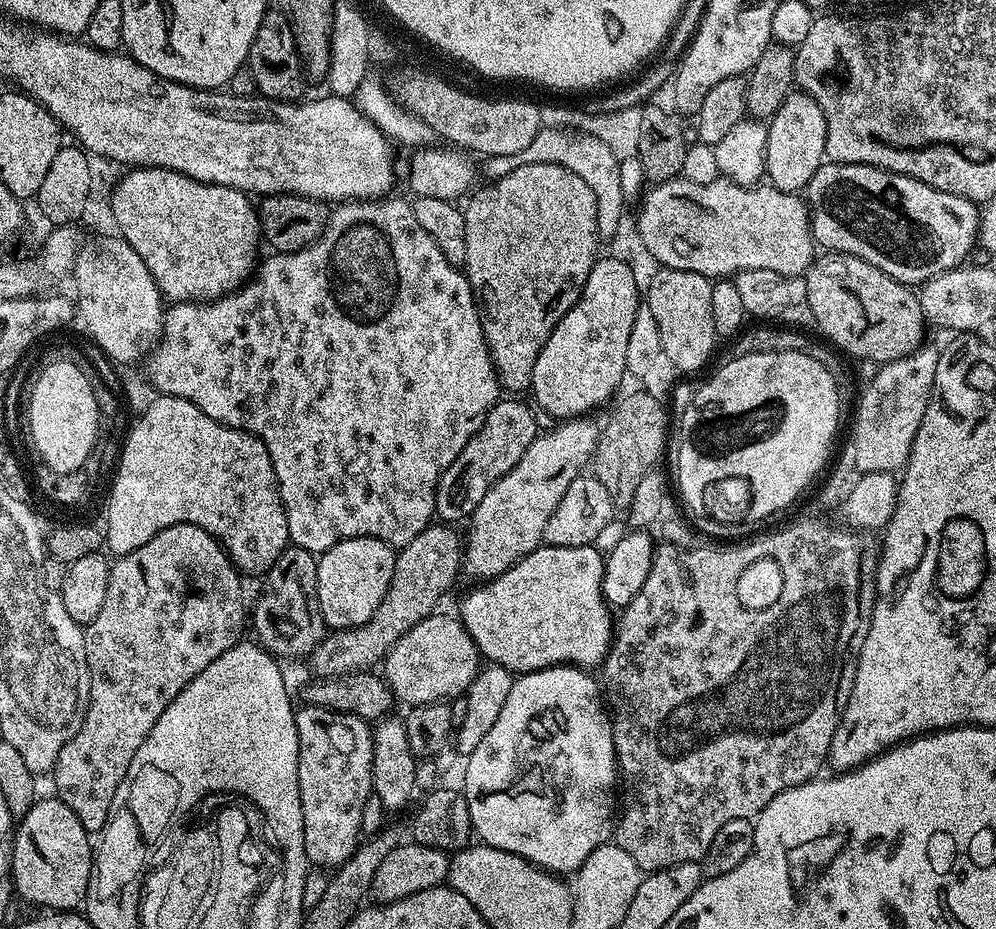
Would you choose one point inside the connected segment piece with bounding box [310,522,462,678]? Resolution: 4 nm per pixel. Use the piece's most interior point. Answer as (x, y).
(425, 569)

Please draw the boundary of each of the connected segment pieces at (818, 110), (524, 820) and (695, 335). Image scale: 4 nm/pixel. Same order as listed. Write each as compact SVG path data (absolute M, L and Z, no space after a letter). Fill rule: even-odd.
M794 90L788 95L786 102L778 106L766 125L768 137L764 170L767 183L793 194L807 189L810 178L814 178L814 174L826 160L826 118L822 114L822 106L818 106L818 102L804 92Z
M575 666L543 668L537 672L517 675L510 686L510 694L506 694L506 702L502 706L502 711L498 713L498 719L494 721L494 726L490 726L486 738L482 738L482 742L478 742L478 747L466 758L465 764L468 765L464 768L462 791L470 810L473 833L477 837L481 836L479 839L485 845L520 855L522 859L553 874L577 873L594 850L609 843L614 832L614 813L618 808L618 765L612 737L612 721L602 695L601 685L597 677L595 680L592 675L591 671Z
M663 266L655 269L652 281L646 284L646 307L658 322L662 350L681 373L696 372L712 356L718 337L714 330L714 314L710 310L713 281L690 270L674 270Z

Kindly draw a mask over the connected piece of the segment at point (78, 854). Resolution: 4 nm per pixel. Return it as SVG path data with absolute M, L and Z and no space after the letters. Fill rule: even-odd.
M58 798L37 799L26 815L19 817L11 837L12 884L15 895L28 904L37 904L40 910L66 912L83 905L88 895L92 873L94 844L90 834L78 822L74 810Z

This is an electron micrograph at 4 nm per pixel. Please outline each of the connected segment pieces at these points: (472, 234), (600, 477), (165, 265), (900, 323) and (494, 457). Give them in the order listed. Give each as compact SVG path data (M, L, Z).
M523 164L518 166L518 170L510 170L510 174L485 183L485 185L485 188L477 187L471 193L470 199L467 201L467 203L469 202L468 208L463 209L466 222L466 258L462 268L467 275L472 291L476 294L479 307L482 309L484 337L488 343L488 353L492 356L496 377L500 379L501 389L508 394L527 393L532 386L534 362L538 362L538 354L542 350L542 346L546 346L546 338L550 338L554 326L558 326L558 322L570 311L574 302L578 302L578 298L586 286L586 278L598 259L598 253L596 253L598 202L594 198L594 190L590 190L590 186L586 186L586 182L582 182L582 178L578 178L578 174L557 164Z
M635 390L612 412L608 421L603 421L600 437L596 443L596 454L594 457L594 475L602 486L606 486L606 494L610 494L613 505L617 509L627 509L638 482L646 477L648 471L655 469L660 463L660 455L664 452L664 443L668 440L668 416L664 413L665 405L658 398L650 398L643 390Z
M132 168L125 172L128 173L117 182L116 189L112 192L112 220L116 223L115 231L124 237L125 242L134 250L134 254L138 254L138 258L142 258L142 262L146 262L146 270L150 270L160 295L164 297L165 301L207 302L217 300L218 297L225 296L228 292L234 292L243 284L248 283L258 267L262 237L260 235L260 214L257 205L255 203L251 204L248 201L251 199L245 193L239 192L236 188L198 182L186 174L175 172L169 168Z
M826 252L813 259L811 267L805 272L804 282L806 282L806 302L808 308L821 332L826 336L824 337L831 345L834 345L839 351L844 350L846 353L854 356L856 360L872 360L874 363L888 363L896 361L898 358L905 357L906 354L916 352L919 347L923 345L924 328L926 329L926 321L922 314L921 304L917 293L907 284L901 283L900 280L892 279L888 274L882 270L878 270L876 266L871 266L864 259L848 253L833 253Z
M501 398L497 400L495 406L486 414L486 418L482 422L480 429L470 438L470 442L466 442L462 454L458 454L458 458L454 458L454 462L450 462L450 466L440 475L440 481L436 487L436 516L439 517L441 521L467 521L469 517L471 517L474 509L478 506L478 502L482 502L482 498L486 498L486 494L489 490L494 487L506 473L510 470L514 470L514 466L518 466L522 454L526 454L528 447L536 441L538 429L535 424L535 416L532 413L532 409L528 404L519 404L516 400L519 399Z

